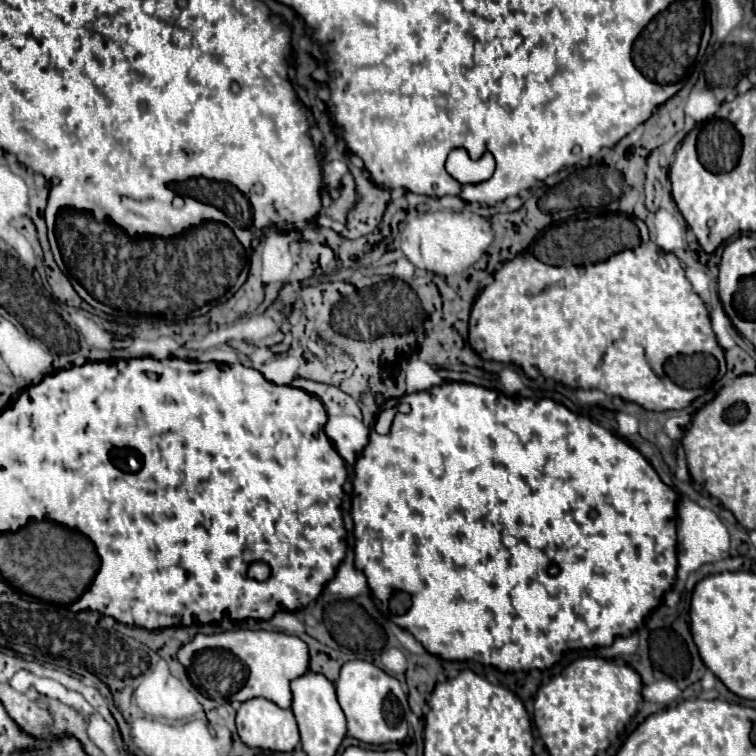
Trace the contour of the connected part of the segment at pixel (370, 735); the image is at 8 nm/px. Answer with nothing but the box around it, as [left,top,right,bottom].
[334,660,408,744]

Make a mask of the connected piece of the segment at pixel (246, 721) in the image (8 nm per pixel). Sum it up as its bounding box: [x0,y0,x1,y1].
[236,698,300,752]

